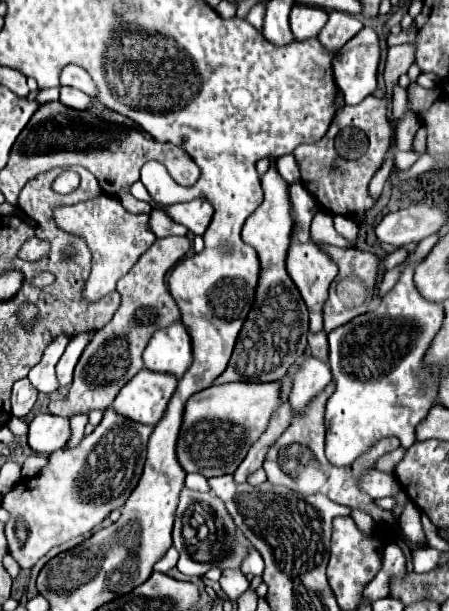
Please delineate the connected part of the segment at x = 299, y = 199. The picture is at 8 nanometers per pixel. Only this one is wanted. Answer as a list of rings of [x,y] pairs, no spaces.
[[[302,183],[290,185],[290,199],[292,199],[292,211],[294,211],[294,239],[296,241],[310,241],[310,221],[314,213],[318,211],[314,197],[304,189]]]

